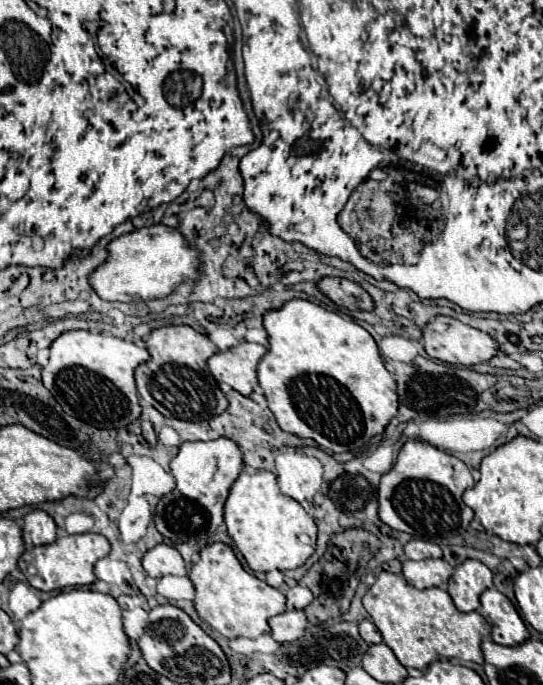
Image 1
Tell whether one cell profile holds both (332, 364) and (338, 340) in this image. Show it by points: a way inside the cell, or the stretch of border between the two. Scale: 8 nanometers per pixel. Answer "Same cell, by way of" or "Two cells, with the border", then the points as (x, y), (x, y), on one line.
Same cell, by way of (331, 352)

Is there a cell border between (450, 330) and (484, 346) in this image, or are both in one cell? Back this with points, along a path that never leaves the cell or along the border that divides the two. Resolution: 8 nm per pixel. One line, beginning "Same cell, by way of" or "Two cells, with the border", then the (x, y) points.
Same cell, by way of (467, 341)

